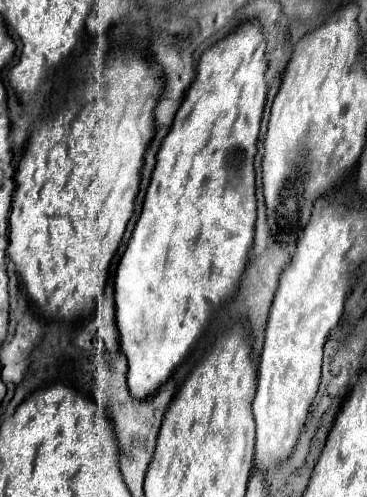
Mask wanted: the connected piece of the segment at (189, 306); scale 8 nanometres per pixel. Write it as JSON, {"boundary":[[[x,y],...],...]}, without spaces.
{"boundary":[[[246,21],[234,33],[230,33],[228,37],[218,41],[214,47],[206,49],[204,55],[200,57],[200,63],[198,63],[198,69],[196,69],[196,79],[190,85],[190,89],[184,97],[184,103],[180,105],[180,109],[176,113],[174,125],[172,125],[170,133],[166,135],[166,139],[162,141],[162,147],[156,155],[156,167],[154,167],[150,187],[148,187],[146,197],[144,197],[142,215],[140,215],[136,227],[134,227],[134,233],[128,241],[128,247],[126,247],[126,251],[124,251],[124,255],[118,263],[116,277],[114,277],[116,325],[118,325],[118,333],[120,333],[120,349],[128,359],[128,389],[130,389],[130,395],[134,399],[150,397],[152,393],[158,391],[158,387],[162,387],[168,381],[168,377],[176,371],[180,361],[186,357],[186,353],[192,349],[196,339],[202,335],[202,331],[210,323],[212,309],[217,309],[238,291],[240,277],[246,269],[248,251],[254,243],[254,223],[256,223],[254,155],[256,155],[256,141],[258,141],[258,131],[260,131],[260,121],[262,121],[266,91],[268,91],[266,79],[264,79],[264,73],[266,73],[266,59],[264,57],[266,57],[266,39],[264,39],[262,25],[258,21]]]}

